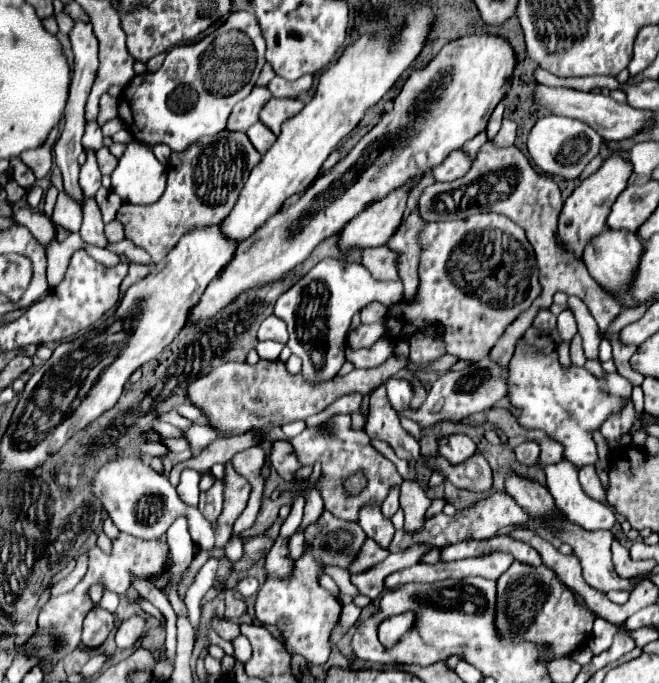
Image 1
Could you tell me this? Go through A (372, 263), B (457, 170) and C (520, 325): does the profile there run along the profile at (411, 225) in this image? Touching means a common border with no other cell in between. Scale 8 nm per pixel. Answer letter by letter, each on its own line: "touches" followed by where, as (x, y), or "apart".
A: touches (395, 259)
B: apart
C: touches (419, 216)

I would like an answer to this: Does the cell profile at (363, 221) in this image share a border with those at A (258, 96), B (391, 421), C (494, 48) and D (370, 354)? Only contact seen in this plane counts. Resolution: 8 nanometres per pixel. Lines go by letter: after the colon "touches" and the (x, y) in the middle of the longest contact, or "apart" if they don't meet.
A: apart
B: apart
C: touches (377, 200)
D: apart

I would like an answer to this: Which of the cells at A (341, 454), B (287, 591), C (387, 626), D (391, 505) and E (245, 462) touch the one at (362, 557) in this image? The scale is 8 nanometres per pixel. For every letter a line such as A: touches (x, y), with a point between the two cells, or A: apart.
A: apart
B: touches (356, 553)
C: apart
D: apart
E: apart

